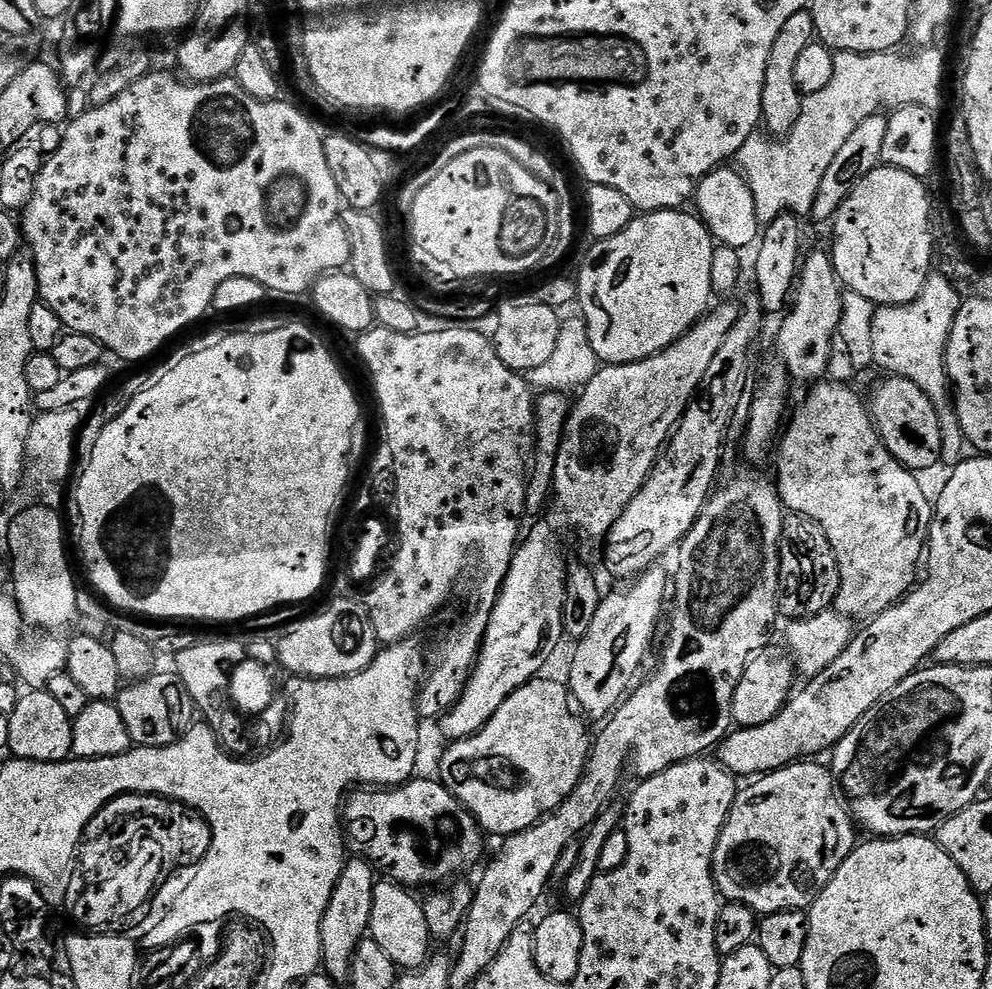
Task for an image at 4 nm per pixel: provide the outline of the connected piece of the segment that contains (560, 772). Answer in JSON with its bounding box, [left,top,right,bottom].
[438,680,594,838]

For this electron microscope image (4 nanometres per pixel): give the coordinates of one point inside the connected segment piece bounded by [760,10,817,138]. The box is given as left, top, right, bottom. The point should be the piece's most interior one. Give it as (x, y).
(781, 98)

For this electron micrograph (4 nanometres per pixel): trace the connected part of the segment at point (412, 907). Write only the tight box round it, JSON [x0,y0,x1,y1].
[370,879,430,970]

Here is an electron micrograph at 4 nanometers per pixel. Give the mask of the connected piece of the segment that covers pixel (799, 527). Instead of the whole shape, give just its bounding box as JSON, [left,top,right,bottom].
[779,514,840,621]

